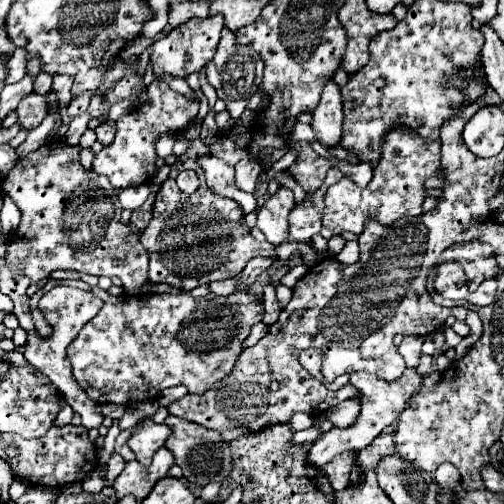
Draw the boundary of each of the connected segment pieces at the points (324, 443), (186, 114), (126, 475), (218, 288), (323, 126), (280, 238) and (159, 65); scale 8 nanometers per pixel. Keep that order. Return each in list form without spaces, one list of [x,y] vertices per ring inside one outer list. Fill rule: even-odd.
[[[406,368],[404,374],[394,382],[386,382],[374,374],[368,374],[368,372],[352,372],[350,380],[352,380],[352,386],[356,386],[362,392],[362,400],[364,400],[362,410],[352,426],[342,428],[342,430],[332,428],[330,432],[322,434],[322,438],[318,438],[318,442],[312,444],[312,448],[308,450],[308,462],[316,468],[330,462],[330,458],[334,458],[336,454],[360,452],[362,448],[366,448],[386,426],[390,426],[398,420],[398,414],[402,412],[402,408],[406,408],[412,394],[416,394],[422,386],[422,376],[414,368]]]
[[[154,80],[148,86],[148,94],[150,94],[150,104],[140,106],[134,112],[118,118],[114,142],[110,146],[102,148],[102,152],[94,156],[92,170],[96,174],[108,176],[110,184],[116,190],[124,190],[124,188],[140,186],[140,184],[148,182],[152,178],[152,174],[156,172],[156,166],[154,166],[156,138],[162,134],[184,130],[188,126],[188,122],[192,122],[198,114],[198,102],[186,100],[182,94],[174,92],[164,80]]]
[[[162,448],[158,450],[158,454],[154,454],[154,460],[150,466],[142,466],[140,462],[132,460],[126,462],[126,468],[122,470],[122,474],[114,480],[114,490],[116,490],[116,498],[124,498],[126,494],[136,496],[138,500],[144,500],[150,490],[154,488],[154,484],[162,478],[166,478],[168,468],[174,464],[174,456],[170,454],[170,450]]]
[[[232,278],[230,282],[212,282],[210,292],[218,294],[218,296],[228,296],[228,294],[232,294],[236,290],[236,280],[238,278]]]
[[[328,82],[322,92],[322,102],[312,114],[312,130],[316,140],[326,148],[336,148],[342,140],[342,98],[336,82]]]
[[[282,188],[264,202],[262,210],[258,212],[258,228],[264,232],[270,244],[280,246],[288,240],[288,214],[294,206],[294,194],[288,188]]]
[[[220,14],[210,16],[206,20],[192,18],[190,22],[186,22],[178,30],[172,30],[168,36],[156,40],[152,44],[152,54],[150,54],[154,76],[160,78],[162,74],[168,74],[168,76],[176,76],[176,78],[188,78],[190,74],[200,72],[214,58],[222,28],[224,28],[224,18]]]

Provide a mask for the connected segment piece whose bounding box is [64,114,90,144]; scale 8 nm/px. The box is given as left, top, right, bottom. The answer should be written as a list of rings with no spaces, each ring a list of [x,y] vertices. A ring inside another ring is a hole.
[[[82,114],[82,116],[74,118],[72,124],[70,124],[70,128],[68,128],[68,132],[66,132],[66,136],[64,136],[64,142],[66,142],[66,144],[78,144],[80,136],[86,132],[88,120],[90,120],[88,114]]]

